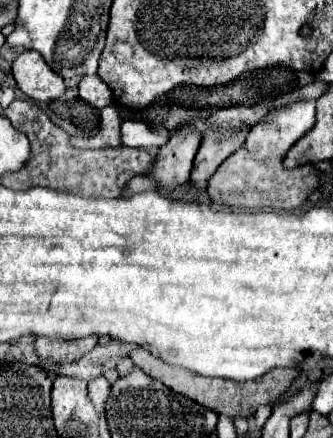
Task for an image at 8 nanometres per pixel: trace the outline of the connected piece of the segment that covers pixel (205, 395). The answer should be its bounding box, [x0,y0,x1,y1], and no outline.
[128,348,302,418]

